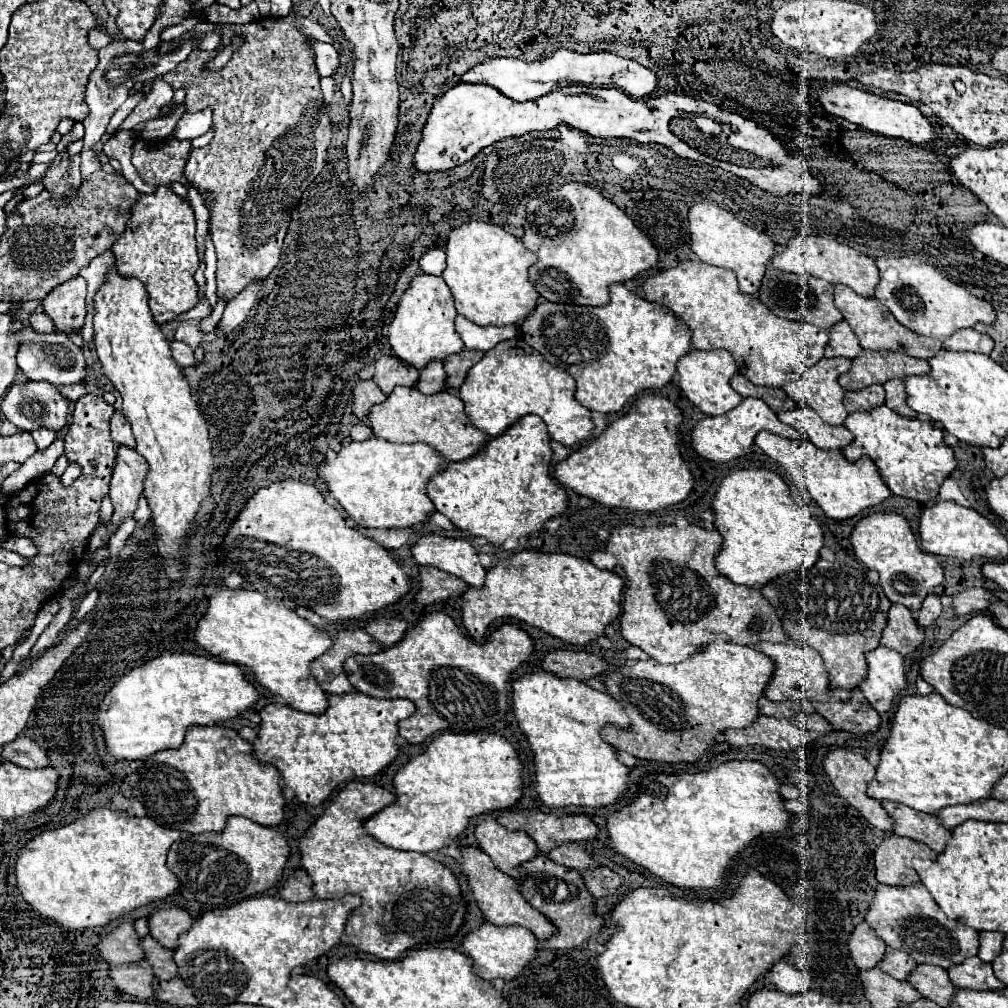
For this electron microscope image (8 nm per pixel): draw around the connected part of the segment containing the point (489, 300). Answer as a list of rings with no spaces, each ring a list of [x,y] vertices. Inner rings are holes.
[[[470,220],[450,232],[444,252],[446,270],[442,280],[454,296],[458,314],[478,326],[506,326],[522,322],[534,310],[538,292],[528,282],[528,268],[536,262],[536,254],[502,226]]]

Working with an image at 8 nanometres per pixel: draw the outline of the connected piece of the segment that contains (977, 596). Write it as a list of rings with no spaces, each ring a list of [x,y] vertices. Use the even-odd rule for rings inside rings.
[[[982,588],[964,590],[964,592],[960,592],[960,594],[956,594],[952,598],[952,604],[954,604],[956,614],[982,612],[982,610],[986,610],[994,602],[1000,602],[1000,600],[990,590],[982,590]]]

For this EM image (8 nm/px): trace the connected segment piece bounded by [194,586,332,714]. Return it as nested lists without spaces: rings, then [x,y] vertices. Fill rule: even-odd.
[[[216,586],[206,614],[196,624],[194,640],[212,656],[252,670],[258,684],[282,698],[290,708],[310,714],[326,710],[328,696],[312,678],[310,662],[332,646],[330,636],[300,618],[294,610],[268,600],[262,592]]]

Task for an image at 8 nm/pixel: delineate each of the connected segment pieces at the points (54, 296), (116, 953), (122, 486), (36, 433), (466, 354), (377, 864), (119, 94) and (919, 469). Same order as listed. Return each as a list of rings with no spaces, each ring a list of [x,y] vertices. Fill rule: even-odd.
[[[82,276],[70,278],[68,282],[56,286],[44,300],[44,312],[54,320],[58,332],[80,330],[86,316],[86,280]]]
[[[122,922],[120,926],[104,934],[96,948],[108,964],[126,964],[144,958],[144,952],[138,944],[138,934],[134,932],[134,926],[130,922]]]
[[[118,446],[116,466],[112,468],[110,480],[110,498],[114,504],[112,524],[120,526],[122,520],[136,510],[138,496],[142,494],[144,478],[148,472],[148,462],[128,446]]]
[[[32,430],[32,438],[36,440],[38,450],[44,450],[46,446],[50,446],[54,442],[56,432],[54,430]]]
[[[460,350],[458,354],[452,354],[444,358],[444,370],[446,370],[446,386],[452,390],[458,390],[466,378],[468,366],[474,366],[482,358],[482,352],[478,350]]]
[[[350,780],[332,798],[330,806],[322,812],[322,816],[318,816],[318,820],[306,830],[306,834],[300,838],[300,844],[298,844],[300,856],[302,856],[302,868],[312,880],[312,890],[316,898],[322,898],[322,900],[342,898],[344,894],[358,894],[362,898],[362,906],[352,910],[352,914],[348,916],[344,932],[358,950],[374,954],[380,960],[402,958],[408,948],[436,944],[444,938],[454,936],[466,914],[466,902],[460,894],[460,886],[454,874],[446,866],[418,852],[402,852],[402,850],[384,846],[376,838],[364,832],[362,820],[376,814],[390,802],[394,802],[392,792],[370,782]]]
[[[120,38],[120,40],[112,40],[110,46],[106,46],[104,50],[98,52],[98,66],[96,70],[92,72],[90,76],[90,82],[88,82],[88,88],[86,88],[86,104],[90,108],[90,114],[84,118],[84,146],[82,146],[82,152],[80,152],[80,158],[82,158],[82,178],[88,178],[88,174],[94,174],[96,170],[102,170],[102,162],[98,158],[98,154],[92,150],[92,146],[102,138],[102,134],[106,132],[108,128],[108,122],[112,118],[112,114],[124,104],[124,100],[128,98],[130,90],[134,88],[136,82],[150,82],[152,78],[164,74],[164,72],[170,72],[178,62],[186,60],[190,52],[190,46],[186,44],[184,48],[180,48],[174,56],[172,54],[166,54],[166,56],[160,56],[156,50],[144,50],[140,42],[132,42],[128,38]]]
[[[876,406],[870,412],[856,412],[844,420],[844,426],[854,434],[854,440],[844,446],[842,454],[854,462],[860,456],[870,456],[878,474],[892,494],[928,502],[938,498],[940,484],[956,468],[956,458],[950,446],[944,444],[942,430],[918,418],[904,418],[886,406]]]

